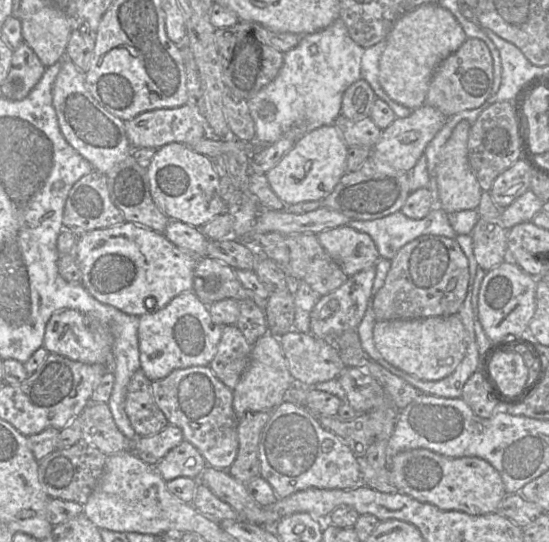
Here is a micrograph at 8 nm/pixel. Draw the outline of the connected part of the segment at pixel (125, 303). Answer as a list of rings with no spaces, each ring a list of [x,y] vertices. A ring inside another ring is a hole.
[[[126,221],[121,225],[92,230],[79,236],[74,254],[82,273],[81,284],[85,289],[100,303],[137,317],[155,313],[177,295],[193,291],[194,269],[199,258],[203,258],[175,246],[162,233]],[[147,297],[156,299],[154,307],[149,309],[145,307]]]

